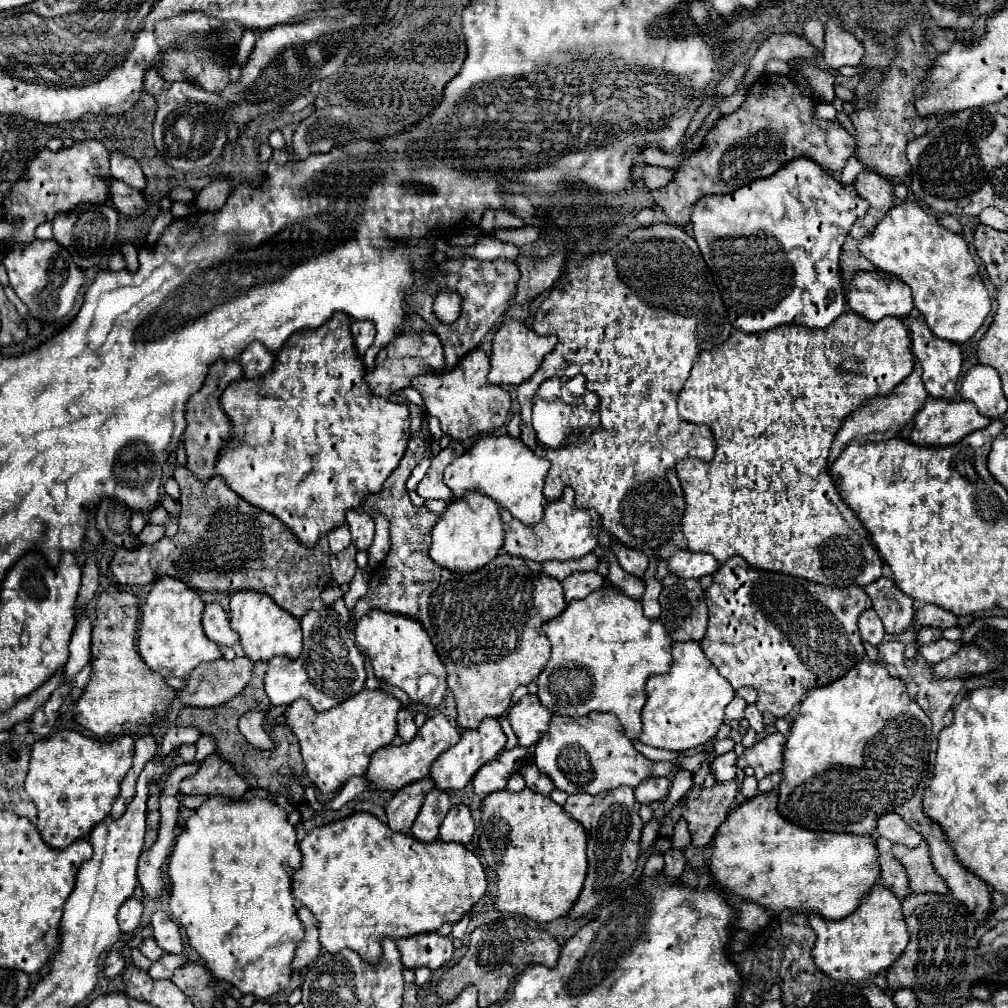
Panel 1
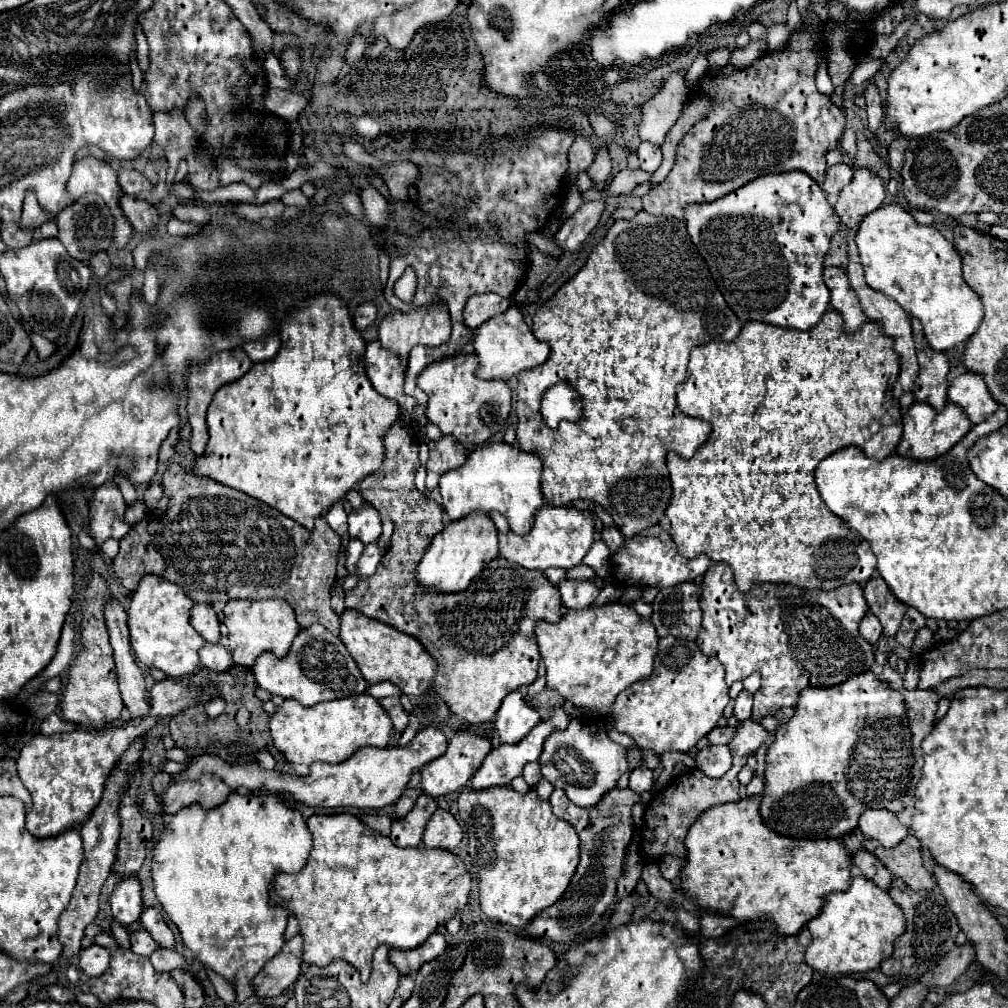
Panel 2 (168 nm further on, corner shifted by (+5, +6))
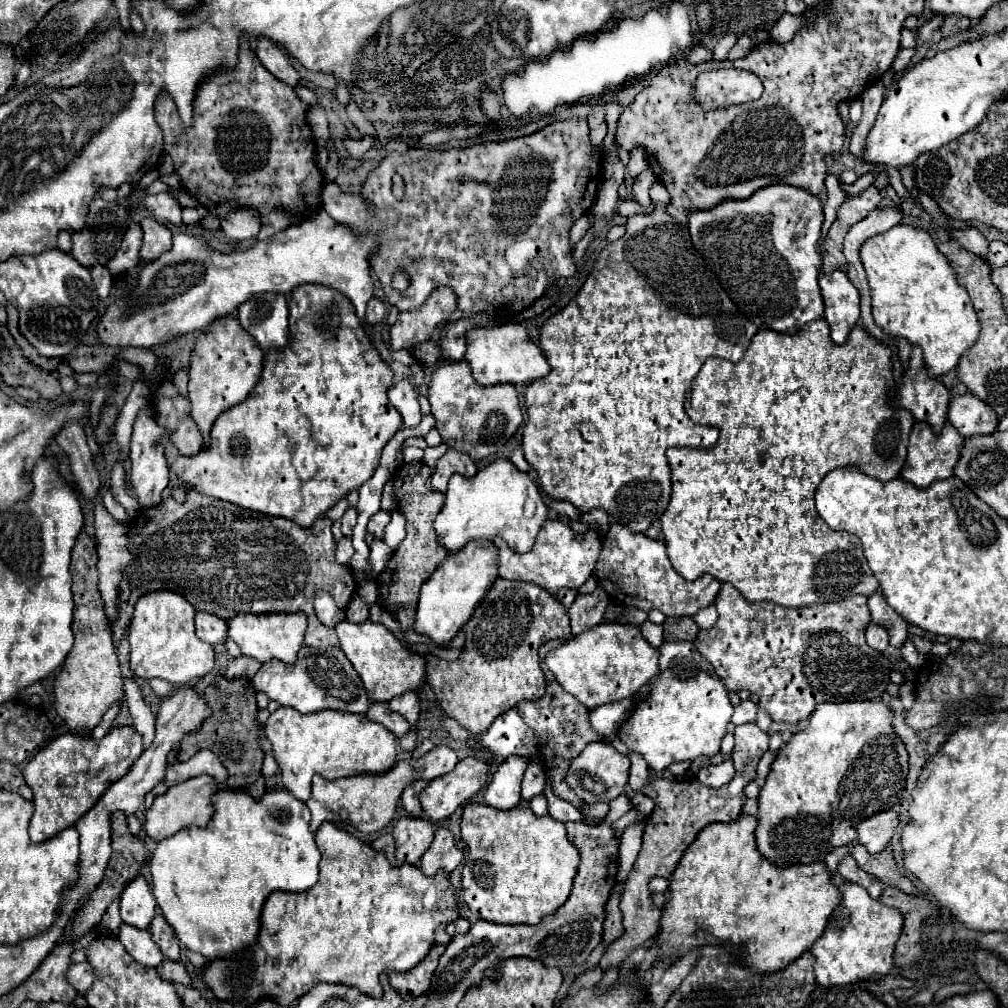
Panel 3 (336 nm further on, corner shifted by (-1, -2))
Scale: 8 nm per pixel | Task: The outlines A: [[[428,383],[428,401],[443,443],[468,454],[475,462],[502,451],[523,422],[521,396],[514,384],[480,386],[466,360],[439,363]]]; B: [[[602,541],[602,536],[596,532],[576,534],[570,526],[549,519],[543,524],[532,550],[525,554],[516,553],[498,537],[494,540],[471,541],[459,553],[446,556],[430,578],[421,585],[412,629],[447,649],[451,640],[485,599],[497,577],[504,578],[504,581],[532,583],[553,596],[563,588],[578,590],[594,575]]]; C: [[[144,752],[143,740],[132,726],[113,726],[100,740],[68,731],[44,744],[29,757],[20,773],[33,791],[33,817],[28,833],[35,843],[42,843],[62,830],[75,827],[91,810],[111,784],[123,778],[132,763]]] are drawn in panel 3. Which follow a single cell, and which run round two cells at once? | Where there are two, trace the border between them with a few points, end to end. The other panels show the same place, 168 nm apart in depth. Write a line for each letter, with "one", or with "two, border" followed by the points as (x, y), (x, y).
A: one
B: two, border (492, 540), (497, 550), (498, 576)
C: one

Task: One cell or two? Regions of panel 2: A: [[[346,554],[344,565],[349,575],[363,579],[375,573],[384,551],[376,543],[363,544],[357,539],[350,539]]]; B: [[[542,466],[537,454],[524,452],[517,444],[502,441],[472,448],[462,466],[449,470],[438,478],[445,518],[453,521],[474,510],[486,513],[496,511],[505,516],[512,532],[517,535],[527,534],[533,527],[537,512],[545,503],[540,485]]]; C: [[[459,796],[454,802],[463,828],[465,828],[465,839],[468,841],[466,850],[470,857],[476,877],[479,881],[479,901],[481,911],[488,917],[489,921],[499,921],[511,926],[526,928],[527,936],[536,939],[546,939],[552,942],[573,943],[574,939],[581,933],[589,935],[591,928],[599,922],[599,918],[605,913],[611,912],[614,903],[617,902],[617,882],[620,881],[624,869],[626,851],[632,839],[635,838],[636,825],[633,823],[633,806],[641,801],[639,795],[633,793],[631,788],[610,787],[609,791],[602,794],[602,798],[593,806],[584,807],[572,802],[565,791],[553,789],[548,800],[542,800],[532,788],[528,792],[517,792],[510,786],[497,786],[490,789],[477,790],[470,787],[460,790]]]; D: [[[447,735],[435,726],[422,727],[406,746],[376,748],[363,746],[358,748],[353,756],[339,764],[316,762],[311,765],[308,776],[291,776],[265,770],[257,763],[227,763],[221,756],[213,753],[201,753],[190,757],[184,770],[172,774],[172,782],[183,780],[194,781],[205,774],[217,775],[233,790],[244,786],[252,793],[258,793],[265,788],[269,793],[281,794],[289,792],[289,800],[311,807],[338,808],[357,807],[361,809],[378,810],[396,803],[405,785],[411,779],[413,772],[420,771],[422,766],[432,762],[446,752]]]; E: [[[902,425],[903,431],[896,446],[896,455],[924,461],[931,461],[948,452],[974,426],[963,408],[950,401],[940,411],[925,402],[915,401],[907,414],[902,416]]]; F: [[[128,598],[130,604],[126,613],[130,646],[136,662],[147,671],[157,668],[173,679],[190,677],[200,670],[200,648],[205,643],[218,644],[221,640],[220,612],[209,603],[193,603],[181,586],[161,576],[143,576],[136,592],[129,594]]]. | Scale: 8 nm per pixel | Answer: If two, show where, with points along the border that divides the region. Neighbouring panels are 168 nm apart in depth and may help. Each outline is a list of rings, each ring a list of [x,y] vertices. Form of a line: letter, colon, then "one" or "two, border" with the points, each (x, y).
A: two, border (366, 544), (356, 563), (357, 575)
B: one
C: two, border (548, 800), (551, 811), (565, 819), (576, 832), (579, 860), (563, 893), (526, 927)
D: one
E: one
F: two, border (194, 603), (189, 612), (189, 623), (206, 642)

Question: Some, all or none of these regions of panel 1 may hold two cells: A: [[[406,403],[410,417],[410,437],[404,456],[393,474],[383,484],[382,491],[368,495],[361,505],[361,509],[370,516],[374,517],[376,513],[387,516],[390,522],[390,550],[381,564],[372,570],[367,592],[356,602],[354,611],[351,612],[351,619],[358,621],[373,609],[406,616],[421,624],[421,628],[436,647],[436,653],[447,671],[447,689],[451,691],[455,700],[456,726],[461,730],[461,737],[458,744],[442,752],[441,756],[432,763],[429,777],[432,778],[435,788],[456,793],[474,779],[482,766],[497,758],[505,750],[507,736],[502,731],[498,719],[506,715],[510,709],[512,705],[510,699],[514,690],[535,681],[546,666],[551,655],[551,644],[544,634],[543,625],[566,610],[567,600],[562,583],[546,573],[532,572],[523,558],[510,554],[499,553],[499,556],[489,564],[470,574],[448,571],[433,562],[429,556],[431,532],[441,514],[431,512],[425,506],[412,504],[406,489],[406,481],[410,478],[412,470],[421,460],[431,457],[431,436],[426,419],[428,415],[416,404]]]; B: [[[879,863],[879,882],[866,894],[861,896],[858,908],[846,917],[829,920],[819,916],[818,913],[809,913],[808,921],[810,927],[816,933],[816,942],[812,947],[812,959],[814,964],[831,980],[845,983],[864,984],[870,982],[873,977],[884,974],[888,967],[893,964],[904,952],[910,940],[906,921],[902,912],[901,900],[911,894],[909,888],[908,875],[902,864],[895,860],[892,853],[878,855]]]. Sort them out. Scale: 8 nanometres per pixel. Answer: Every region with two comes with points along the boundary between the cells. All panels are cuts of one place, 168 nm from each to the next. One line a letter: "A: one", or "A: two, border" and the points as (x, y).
A: two, border (497, 719), (495, 717), (486, 717), (477, 727), (473, 729), (463, 728), (461, 730)
B: two, border (879, 882), (890, 891), (900, 901)

